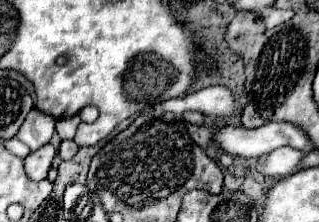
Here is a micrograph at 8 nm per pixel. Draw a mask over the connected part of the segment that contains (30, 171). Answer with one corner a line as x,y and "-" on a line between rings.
46,144
40,150
30,152
24,158
24,172
26,172
26,176
30,180
44,180
48,170
50,170
50,166
52,166
54,154
56,154
56,148
52,144

